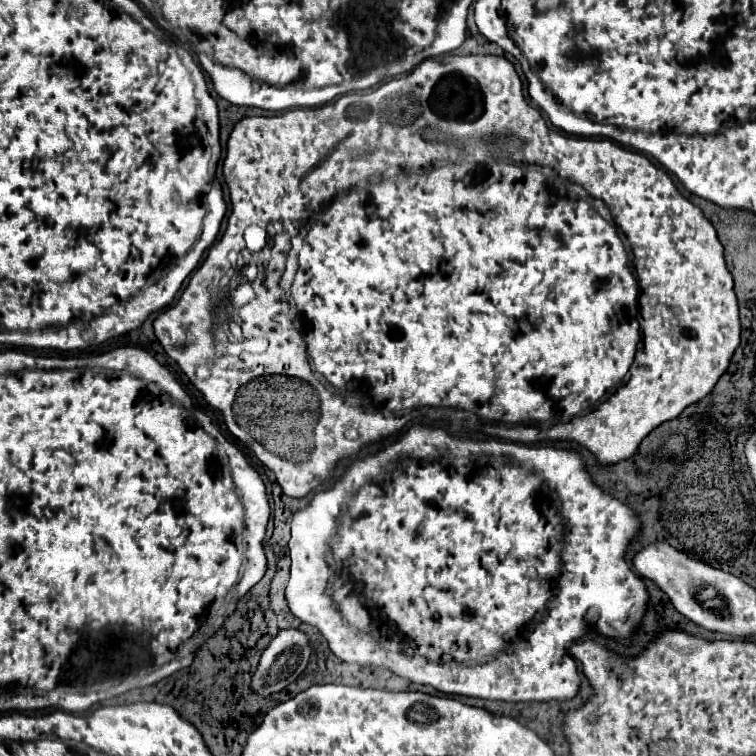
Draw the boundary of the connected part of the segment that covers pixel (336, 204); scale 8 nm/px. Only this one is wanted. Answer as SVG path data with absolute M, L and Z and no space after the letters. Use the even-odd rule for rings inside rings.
M444 56L444 58L442 58L442 60L424 60L424 62L422 62L422 64L420 64L420 66L418 66L418 68L416 68L416 70L414 70L414 72L410 72L410 74L408 74L408 76L400 76L400 78L394 78L394 80L388 80L388 82L384 82L384 84L382 84L382 86L378 86L378 88L376 88L376 90L372 90L372 92L366 92L366 94L346 94L346 96L342 96L342 98L338 98L338 100L336 100L336 102L332 102L332 104L326 104L326 106L320 106L320 108L294 108L294 110L288 110L288 112L284 112L284 114L280 114L280 116L256 116L256 118L246 118L246 120L240 120L240 122L238 122L238 124L236 124L236 126L234 126L234 130L232 130L232 134L230 134L230 138L228 138L228 150L226 150L226 158L224 158L224 168L222 168L222 172L224 172L224 178L226 178L226 184L228 184L228 188L230 188L230 202L231 202L231 206L232 206L232 213L231 213L231 214L230 214L230 218L228 218L228 224L226 224L226 232L224 232L224 234L222 234L222 236L220 236L220 240L218 240L218 242L216 242L216 244L214 244L214 246L212 246L212 248L209 248L209 252L208 252L208 253L209 253L209 254L208 254L208 255L207 255L207 256L206 256L206 258L205 258L205 261L204 261L204 263L203 263L203 264L202 264L202 266L200 266L200 267L199 267L199 268L198 268L198 269L197 269L197 270L196 270L196 271L195 271L195 273L194 273L194 275L193 275L193 276L192 276L192 277L191 277L191 279L190 279L190 282L189 282L189 284L188 284L188 286L187 286L187 288L186 288L186 289L185 289L185 290L184 290L184 292L182 292L182 296L180 296L180 300L178 300L178 302L176 302L176 304L174 304L174 306L170 306L170 308L168 308L168 310L164 310L164 312L160 312L160 314L158 314L158 318L156 318L156 320L154 320L154 332L156 332L156 338L158 338L158 342L160 342L160 344L162 344L162 348L164 348L164 350L166 350L166 354L168 354L168 356L170 356L170 358L174 358L174 360L176 360L176 362L177 362L177 363L178 363L178 366L179 366L179 367L180 367L180 368L186 368L186 366L192 366L192 370L188 370L188 374L186 374L186 376L188 376L188 378L190 378L190 382L192 382L192 384L194 384L194 386L196 386L196 388L198 388L198 390L200 390L200 392L202 392L202 394L204 394L204 398L206 398L206 402L208 402L208 404L210 404L210 406L214 406L214 408L218 408L218 410L222 410L222 412L224 412L224 420L226 420L226 426L228 426L228 430L230 430L230 432L232 432L232 434L234 434L234 436L236 436L236 438L238 438L238 440L242 440L242 442L244 442L244 444L246 444L246 446L248 446L248 448L250 448L250 450L252 450L252 452L254 452L254 456L256 456L256 458L258 458L258 460L260 460L260 462L262 462L262 464L264 464L264 466L266 466L266 468L270 468L270 470L272 470L272 472L274 472L274 474L276 474L276 480L278 480L278 484L280 484L280 486L282 486L282 492L284 492L284 494L286 494L286 496L290 496L290 498L304 498L304 496L306 496L306 494L310 494L310 492L312 492L312 490L314 490L314 489L315 489L315 488L316 488L316 487L318 487L318 486L320 486L320 485L322 485L322 484L323 484L323 483L324 483L324 482L325 482L325 480L327 480L327 479L329 479L329 478L331 478L331 476L332 476L332 472L334 472L334 468L336 468L336 464L338 464L338 462L340 462L340 460L344 460L344 458L350 458L350 456L356 456L356 454L358 454L358 452L360 452L360 450L362 450L362 448L364 448L364 446L368 446L368 444L378 444L378 442L380 442L380 436L382 436L382 434L384 434L384 436L382 436L382 438L392 438L392 436L396 436L396 434L400 434L400 432L402 432L402 430L404 430L404 428L406 428L406 424L416 424L416 422L420 422L420 424L434 424L434 426L436 426L436 424L440 424L440 426L442 426L442 424L446 424L446 428L448 428L448 430L450 430L450 432L454 432L454 434L460 434L460 436L464 436L464 434L470 434L470 432L472 432L472 430L479 430L479 431L482 431L482 432L483 432L483 433L484 433L484 434L486 434L486 435L487 435L487 436L489 436L489 437L500 437L500 438L504 438L504 439L509 439L509 440L513 440L513 441L520 441L520 442L528 442L528 444L534 444L534 443L536 443L536 442L539 442L539 441L540 441L540 442L570 442L570 444L574 444L574 446L580 446L580 448L586 448L586 450L588 450L588 452L590 452L590 454L592 454L592 456L594 456L594 458L596 458L596 462L598 462L598 464L616 464L616 462L620 462L620 460L626 460L626 458L630 458L630 456L632 456L632 454L634 454L634 452L636 452L636 450L638 450L638 446L640 446L640 442L642 442L642 440L644 440L644 438L646 438L646 436L648 436L648 434L650 434L650 432L652 432L652 430L650 430L650 428L654 428L654 426L658 426L658 424L662 424L662 422L666 422L666 420L672 420L672 418L676 418L676 416L678 416L678 414L680 414L680 412L682 412L682 410L684 410L684 408L688 408L688 406L690 406L690 404L696 404L696 402L700 402L700 400L702 400L702 398L704 398L704 396L708 396L708 394L710 394L710 392L712 392L712 388L714 388L714 386L716 386L716 382L718 382L718 380L720 380L720 376L722 376L722 374L724 374L724 372L726 372L726 368L728 368L728 364L730 364L730 358L732 358L732 354L734 354L734 350L736 350L736 348L738 348L738 344L740 344L740 318L738 318L738 302L736 302L736 298L734 298L734 290L732 290L732 276L730 276L730 272L728 272L728 268L726 268L726 262L724 262L724 252L722 252L722 244L720 244L720 242L718 242L718 238L716 238L716 234L714 234L714 228L712 228L712 224L710 224L710 222L708 222L708 220L706 220L706 218L704 218L704 214L702 214L702 210L700 210L700 208L698 208L698 206L694 206L694 204L692 204L692 202L688 202L688 200L686 200L686 198L684 198L684 196L682 196L682 194L680 194L680 192L678 192L678 188L676 188L676 186L674 186L674 184L672 184L672 178L670 178L670 176L668 176L668 172L666 172L666 170L662 170L662 168L658 168L658 166L654 166L654 164L652 164L652 162L650 162L650 160L648 160L648 158L646 158L646 156L644 156L644 154L640 154L640 152L634 152L634 150L628 150L628 148L622 148L622 146L618 146L618 144L614 144L614 142L610 142L610 140L594 140L594 138L576 138L576 136L564 136L564 134L560 134L560 132L554 132L554 130L550 130L550 128L548 128L548 126L546 126L546 122L544 122L544 118L542 118L542 116L540 116L540 112L538 112L538 110L534 110L534 108L532 108L532 106L528 106L528 102L526 102L526 100L524 100L524 92L522 92L522 80L520 80L520 78L518 78L518 74L516 74L516 70L514 70L514 66L512 66L512 62L508 62L508 60L506 60L506 58L504 58L504 56ZM478 148L482 148L482 156L488 156L488 158L492 158L492 162L482 162L482 164L470 164L470 162L462 162L462 164L444 164L444 166L438 166L438 168L426 168L426 172L410 172L410 176L394 176L394 180L390 180L390 178L386 178L386 180L382 180L382 178L378 178L378 176L382 176L382 172L386 172L386 170L388 170L388 168L390 168L390 166L400 166L400 168L404 168L404 170L420 170L420 168L424 168L424 166L428 166L428 164L432 164L432 162L456 162L456 160L462 160L462 158L468 158L468 156L472 156L472 154L474 154L474 152L478 152ZM362 178L368 178L368 180L370 180L370 182L368 182L368 184L360 184L360 186L354 186L354 184L358 184L358 182L360 182L360 180L362 180ZM308 208L312 208L312 210L314 210L314 212L318 212L318 208L320 208L320 210L322 210L322 212L318 212L318 214L316 214L316 216L314 216L314 222L312 222L312 224L310 224L310 228L308 228L308 234L307 234L307 231L306 231L306 229L303 229L303 230L302 230L302 231L301 231L301 232L300 232L300 233L299 233L299 234L298 234L298 230L300 230L300 226L302 226L302 224L304 224L304 222L306 222L306 220L308 220ZM252 224L256 224L256 226L260 226L260 228L264 228L264 230L266 230L266 232L268 232L268 234L270 234L270 236L274 236L274 234L275 234L275 236L294 236L294 234L298 234L298 235L297 235L297 236L295 236L295 237L293 237L293 238L292 238L292 239L291 239L291 240L290 240L290 242L291 242L291 249L290 249L290 251L289 251L289 253L288 253L288 256L289 256L289 257L288 257L288 258L287 258L287 261L286 261L286 266L285 266L285 269L284 269L284 271L283 271L283 272L284 272L284 273L283 273L283 275L282 275L282 278L281 278L281 280L280 280L280 283L279 283L279 286L280 286L280 288L281 288L281 289L282 289L282 290L283 290L283 291L284 291L284 292L285 292L285 295L286 295L286 296L287 296L287 297L286 297L286 299L287 299L287 300L288 300L288 302L289 302L289 303L290 303L290 304L291 304L291 305L290 305L290 310L289 310L289 312L297 312L297 311L296 311L296 308L298 308L298 312L300 312L300 316L302 316L302 318L304 318L304 320L306 320L306 322L310 322L310 324L304 324L304 326L306 326L306 328L300 328L300 332L302 332L302 334L304 334L304 340L302 340L302 336L300 336L300 334L298 334L298 332L296 332L296 330L294 330L294 326L292 326L292 322L290 322L290 318L288 318L288 316L286 316L286 310L288 310L288 304L286 304L286 302L284 302L284 296L282 296L282 290L280 290L280 288L278 288L278 278L280 278L280 276L276 276L276 274L274 274L274 272L276 272L276 270L274 270L274 264L278 264L278 262L276 262L276 260L274 260L274 258L270 258L270 256L268 256L268 258L266 258L266 262L258 262L258 266L260 266L260 274L258 274L258 280L254 280L254 282L252 282L252 288L254 288L254 290L256 290L256 292L258 292L258 296L256 296L256 298L254 298L254 324L250 324L250 332L254 332L254 336L264 336L264 338L268 338L268 350L266 350L266 352L262 352L262 354L250 354L250 352L248 352L248 354L242 354L242 356L240 356L240 358L242 358L242 364L236 364L236 366L230 366L230 365L228 365L228 363L227 363L227 362L226 362L226 361L227 361L227 359L225 359L225 358L224 358L224 357L222 357L222 356L220 356L220 357L218 357L218 358L217 358L217 359L215 359L215 360L211 360L211 361L210 361L210 348L212 348L212 345L214 345L214 338L213 338L213 322L212 322L212 318L211 318L211 313L210 313L210 307L211 307L211 297L210 297L210 284L211 284L211 283L213 283L213 282L220 282L220 281L221 281L221 279L222 279L222 278L223 278L223 277L224 277L224 275L225 275L225 273L226 273L226 272L227 272L227 271L228 271L228 270L230 270L230 269L231 269L231 268L232 268L232 267L233 267L233 264L232 264L232 263L230 263L230 261L228 261L228 258L227 258L227 256L228 256L228 254L229 254L229 253L230 253L230 252L234 252L234 253L237 253L237 254L238 254L238 253L240 253L240 251L242 251L242 250L244 250L244 249L245 249L245 248L246 248L246 246L244 246L244 238L242 238L242 236L244 236L244 230L246 230L246 228L248 228L248 226L252 226ZM640 350L642 350L642 354L640 354L640 358L638 358L638 366L636 366L636 372L634 372L634 376L630 376L630 380L628 380L628 384L626 384L626 386L624 386L624 388L620 388L620 390L618 390L618 392L616 392L616 394L614 394L614 396L610 396L610 398L608 398L608 400L606 400L606 402L604 402L604 404L600 404L600 400L602 400L602 396L606 396L606 392L614 392L614 388L618 388L618 384L622 384L622 376L626 376L626 372L628 372L628 370L630 370L630 366L632 366L632 362L634 362L634 356L636 356L636 353L637 353L637 352L638 352L638 351L640 351ZM308 358L310 358L310 360L312 360L312 368L314 368L314 372L318 372L318 374L320 374L320 376L322 376L322 378L324 378L324 380L326 380L326 382L328 382L328 384L330 384L330 386L332 386L332 388L336 388L336 392L338 392L338 390L340 390L340 392L338 392L338 394L340 394L340 396L344 396L344 398L346 398L346 400L350 400L350 404L356 404L356 400L360 400L360 402L364 402L364 406L366 406L366 408L372 408L372 410L380 410L380 412L402 412L402 410L414 410L414 408L420 408L420 406L446 406L446 408L436 408L436 412L434 412L434 414L432 414L432 410L434 410L434 408L420 408L420 410L414 410L414 412L408 412L408 414L404 414L404 416L400 416L400 418L384 418L384 416L382 416L382 414L372 414L372 412L370 412L370 410L362 410L362 408L358 408L358 406L350 406L350 404L346 404L346 402L344 402L344 400L342 400L342 398L340 398L340 396L336 396L336 394L334 394L334 392L330 392L330 390L328 390L328 388L326 388L326 384L324 384L324 380L322 380L322 378L320 378L320 376L318 376L318 374L312 374L312 382L310 382L310 362L308 362ZM199 364L207 364L207 365L209 365L209 367L210 367L210 370L212 370L212 376L210 376L210 378L208 378L208 380L198 380L198 378L196 378L196 376L194 376L194 366L198 366L198 365L199 365ZM316 390L318 390L318 396L322 396L322 416L320 416L320 418L318 418L318 424L316 424Z

